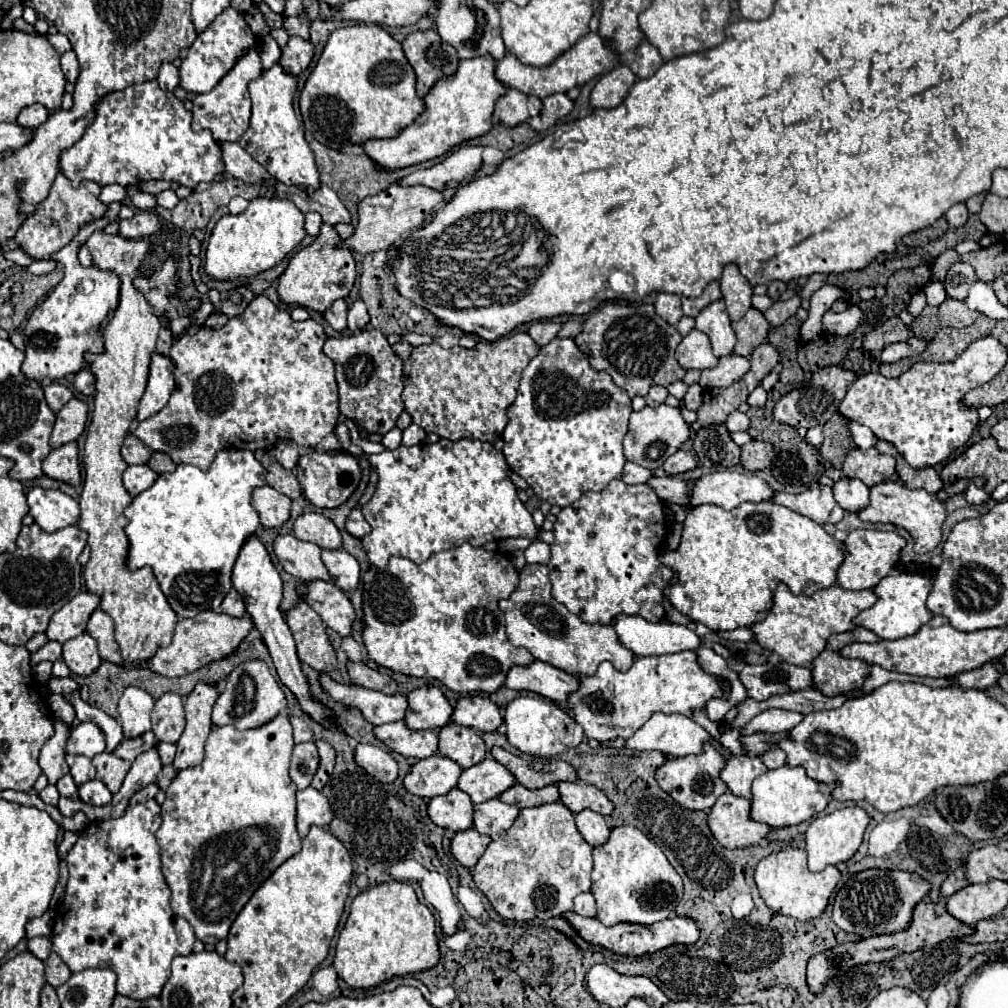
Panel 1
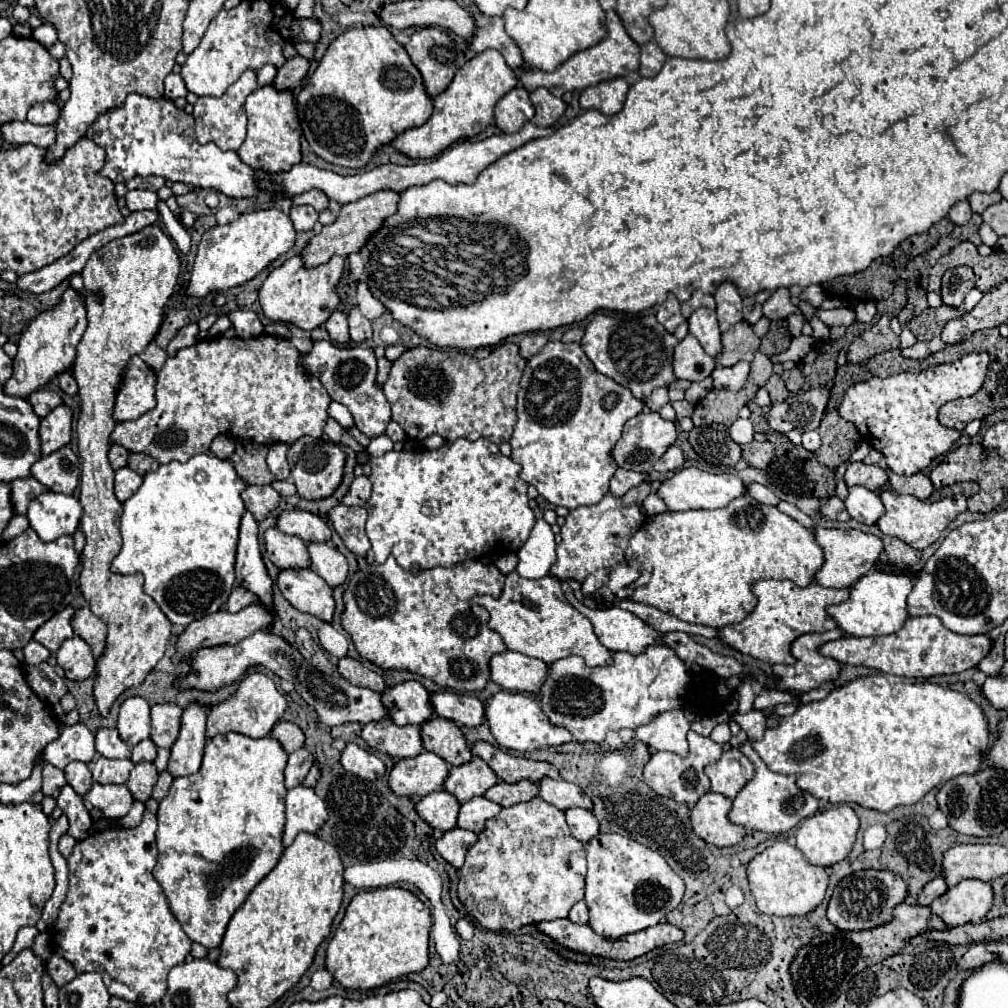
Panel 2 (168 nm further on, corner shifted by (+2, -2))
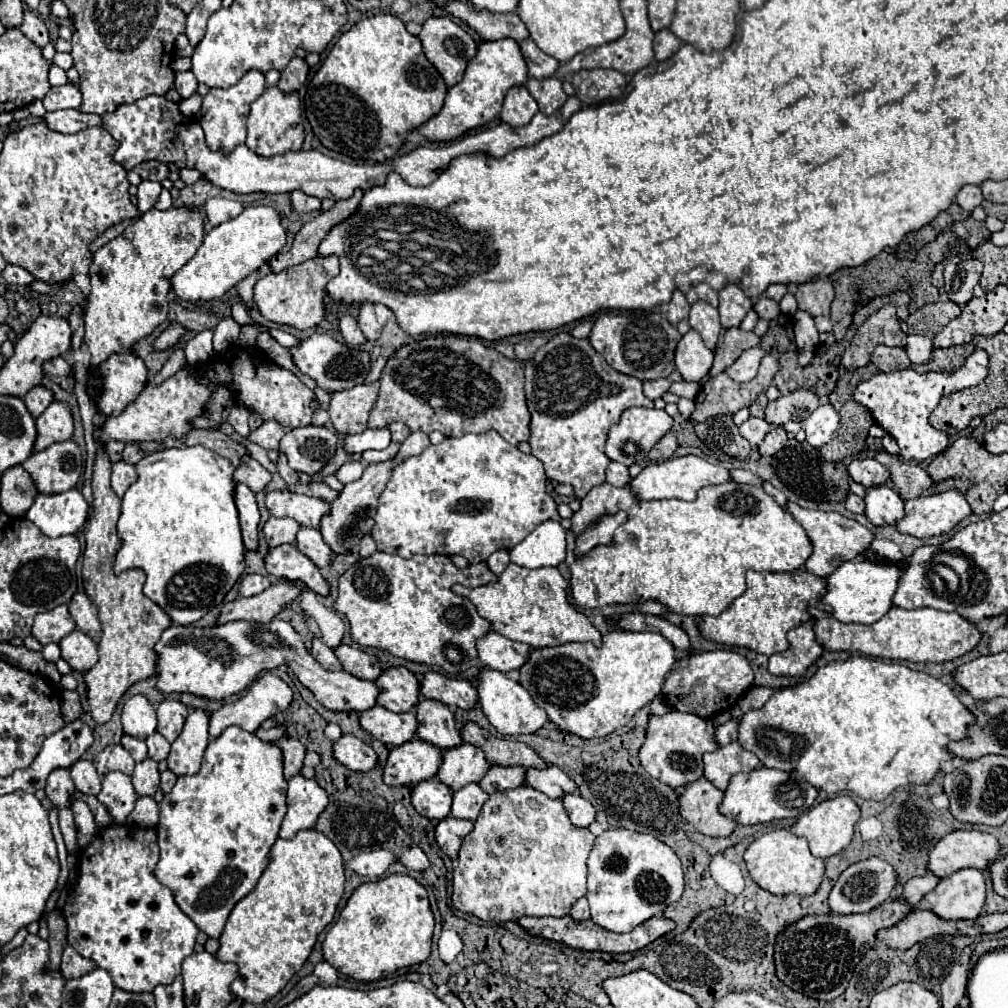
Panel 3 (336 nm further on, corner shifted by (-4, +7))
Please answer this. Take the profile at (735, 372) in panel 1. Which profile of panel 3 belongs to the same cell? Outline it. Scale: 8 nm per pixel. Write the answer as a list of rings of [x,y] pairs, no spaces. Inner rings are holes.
[[[754,346],[754,348],[748,348],[742,352],[742,356],[726,370],[726,374],[736,380],[736,382],[750,382],[756,372],[758,372],[758,366],[760,366],[760,360],[766,352],[760,348],[760,346]]]

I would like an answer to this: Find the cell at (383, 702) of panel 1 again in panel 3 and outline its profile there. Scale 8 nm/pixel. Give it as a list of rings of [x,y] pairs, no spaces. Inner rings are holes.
[[[278,618],[266,624],[238,620],[214,628],[172,624],[162,632],[154,650],[158,654],[156,686],[164,694],[190,692],[208,700],[222,700],[230,694],[242,692],[260,672],[286,664],[300,684],[304,684],[316,700],[332,712],[364,712],[374,708],[378,700],[378,686],[374,682],[358,680],[346,670],[334,672],[322,668],[304,646],[300,634],[288,622]]]

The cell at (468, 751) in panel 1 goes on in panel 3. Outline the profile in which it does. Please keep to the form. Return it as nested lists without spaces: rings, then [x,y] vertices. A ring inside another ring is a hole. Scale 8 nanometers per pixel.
[[[420,698],[416,704],[416,716],[420,722],[420,728],[416,736],[428,744],[434,744],[442,750],[450,750],[462,744],[460,730],[456,728],[454,714],[450,708],[438,700]]]

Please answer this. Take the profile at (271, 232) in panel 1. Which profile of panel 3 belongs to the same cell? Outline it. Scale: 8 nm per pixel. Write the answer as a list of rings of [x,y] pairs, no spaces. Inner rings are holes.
[[[250,206],[244,212],[204,234],[202,246],[194,258],[172,276],[172,290],[178,298],[198,302],[224,296],[232,286],[256,272],[266,260],[282,250],[286,244],[286,228],[282,216],[272,206]]]

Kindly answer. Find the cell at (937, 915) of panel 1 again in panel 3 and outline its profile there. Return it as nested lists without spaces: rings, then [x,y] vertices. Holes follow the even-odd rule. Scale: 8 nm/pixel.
[[[886,900],[876,910],[866,914],[828,914],[828,916],[804,916],[796,924],[788,926],[776,940],[776,974],[792,990],[802,992],[814,1000],[834,1000],[844,994],[854,966],[862,956],[874,948],[876,934],[882,928],[898,924],[912,912],[906,900]]]

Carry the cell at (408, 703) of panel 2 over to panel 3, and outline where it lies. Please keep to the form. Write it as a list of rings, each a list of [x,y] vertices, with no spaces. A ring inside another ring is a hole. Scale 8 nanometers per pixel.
[[[404,666],[390,668],[382,672],[376,680],[380,690],[378,704],[392,712],[410,712],[418,704],[420,682],[418,678]]]

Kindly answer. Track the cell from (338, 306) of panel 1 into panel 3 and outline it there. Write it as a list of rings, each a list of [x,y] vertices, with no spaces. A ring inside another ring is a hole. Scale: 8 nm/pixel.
[[[350,314],[340,316],[340,332],[342,332],[342,336],[344,336],[344,340],[346,340],[348,346],[360,346],[360,344],[366,342],[366,338],[364,338],[364,334],[362,334],[356,318],[350,316]]]

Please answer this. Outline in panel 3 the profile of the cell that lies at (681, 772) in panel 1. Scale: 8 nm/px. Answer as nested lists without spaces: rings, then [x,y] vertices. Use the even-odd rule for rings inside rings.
[[[670,710],[664,716],[650,716],[648,730],[646,730],[646,740],[640,748],[640,762],[644,770],[656,778],[662,780],[664,784],[684,790],[686,784],[692,784],[694,780],[702,778],[702,754],[718,750],[720,744],[714,734],[714,726],[710,720],[702,720],[700,716]]]

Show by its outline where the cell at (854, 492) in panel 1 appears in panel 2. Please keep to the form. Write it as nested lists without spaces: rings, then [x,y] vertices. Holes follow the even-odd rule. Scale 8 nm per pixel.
[[[858,485],[850,487],[850,495],[844,503],[846,503],[850,517],[856,519],[858,523],[874,525],[884,515],[884,505],[880,497],[874,491],[858,487]]]

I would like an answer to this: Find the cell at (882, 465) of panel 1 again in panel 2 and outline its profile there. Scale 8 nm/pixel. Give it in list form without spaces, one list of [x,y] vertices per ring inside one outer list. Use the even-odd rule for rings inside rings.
[[[852,463],[846,469],[844,481],[848,487],[854,485],[864,485],[866,489],[876,491],[878,487],[882,487],[888,481],[888,475],[884,469],[874,467],[874,465],[866,465],[866,463]]]

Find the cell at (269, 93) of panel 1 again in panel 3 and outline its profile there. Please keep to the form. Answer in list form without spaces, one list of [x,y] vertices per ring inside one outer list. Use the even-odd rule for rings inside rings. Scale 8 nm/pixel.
[[[276,86],[266,88],[266,92],[258,96],[250,106],[246,146],[260,156],[276,156],[288,150],[300,150],[302,142],[304,142],[304,126],[298,94],[296,92],[284,94]]]

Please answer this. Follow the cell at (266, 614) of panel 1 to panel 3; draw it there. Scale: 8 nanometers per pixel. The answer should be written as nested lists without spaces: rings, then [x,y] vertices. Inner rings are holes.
[[[236,484],[236,506],[240,514],[240,526],[244,536],[244,548],[248,552],[258,550],[258,522],[260,522],[260,510],[256,504],[256,498],[252,490],[244,484]]]

